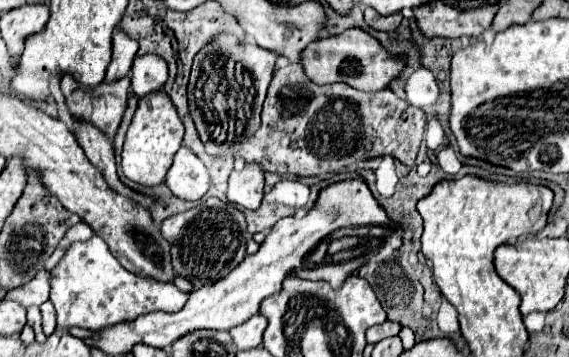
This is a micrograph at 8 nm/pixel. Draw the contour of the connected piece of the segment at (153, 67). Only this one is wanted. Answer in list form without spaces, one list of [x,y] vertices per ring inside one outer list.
[[[140,55],[132,65],[132,91],[138,97],[160,89],[168,79],[168,63],[158,55]]]

